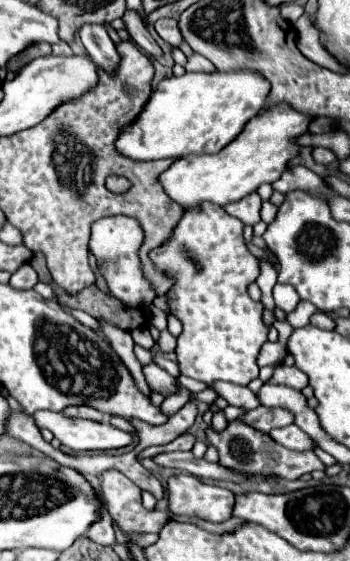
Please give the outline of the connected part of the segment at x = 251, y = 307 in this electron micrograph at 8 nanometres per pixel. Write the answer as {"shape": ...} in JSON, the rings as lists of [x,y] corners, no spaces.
{"shape":[[[204,203],[200,211],[186,211],[172,229],[168,243],[152,251],[152,263],[156,263],[156,269],[174,279],[174,285],[168,291],[168,309],[184,327],[178,335],[176,347],[180,371],[182,375],[204,381],[206,385],[218,379],[248,385],[252,379],[256,379],[256,357],[268,335],[266,325],[262,323],[262,303],[248,297],[248,285],[258,277],[258,263],[242,239],[242,227],[244,225],[240,219],[228,215],[222,207]]]}

